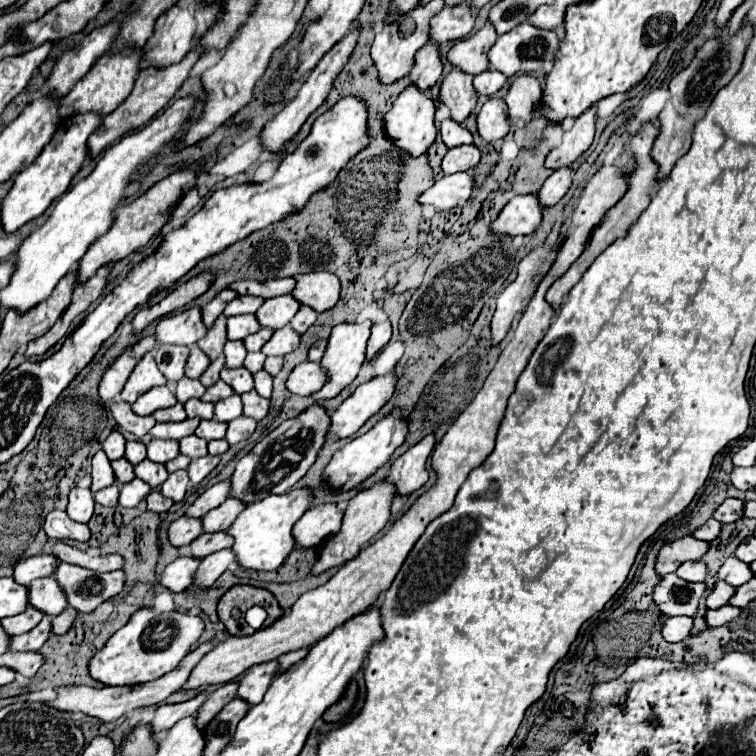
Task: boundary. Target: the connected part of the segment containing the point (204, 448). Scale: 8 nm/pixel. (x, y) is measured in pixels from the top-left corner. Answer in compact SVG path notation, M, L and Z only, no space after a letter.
M196 434L192 436L186 436L180 440L180 452L190 456L190 458L202 458L208 454L208 442L198 438Z

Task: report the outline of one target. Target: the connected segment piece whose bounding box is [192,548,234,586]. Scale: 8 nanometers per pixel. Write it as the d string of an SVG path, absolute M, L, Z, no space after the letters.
M224 548L224 550L218 550L218 552L206 556L202 560L198 576L194 578L192 584L210 586L230 566L230 562L234 562L234 552L230 552L230 548Z

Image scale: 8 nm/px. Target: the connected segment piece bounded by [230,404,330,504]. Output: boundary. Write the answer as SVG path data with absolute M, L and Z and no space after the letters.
M314 404L298 416L282 422L266 438L262 438L236 466L232 474L232 494L250 504L268 494L282 494L290 490L314 464L320 448L330 432L330 414L320 404Z

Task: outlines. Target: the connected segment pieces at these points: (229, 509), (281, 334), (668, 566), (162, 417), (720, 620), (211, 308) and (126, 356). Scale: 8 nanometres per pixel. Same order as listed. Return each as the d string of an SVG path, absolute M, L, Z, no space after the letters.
M226 498L226 502L222 502L218 508L210 510L210 512L202 518L204 532L218 532L218 530L230 528L232 520L238 518L238 514L242 512L242 508L246 508L246 504L242 504L240 500Z
M284 326L282 330L276 330L274 336L264 344L262 352L266 356L286 356L294 352L300 346L300 334L294 332L290 326Z
M684 536L684 538L676 538L674 542L666 544L660 554L658 554L658 562L656 562L656 572L658 574L668 574L668 572L676 572L680 564L688 562L688 560L700 560L710 548L710 542L706 540L694 540L694 536Z
M178 402L176 406L170 406L170 408L164 408L164 410L156 410L154 418L156 418L156 422L180 422L180 420L186 418L184 404Z
M726 604L726 606L718 608L718 610L708 610L706 620L708 620L710 626L724 626L724 624L730 624L732 620L736 620L740 614L742 614L742 608Z
M222 290L212 302L208 302L206 306L202 306L202 320L204 320L204 324L206 324L208 328L212 328L214 320L224 312L226 304L228 304L230 300L234 300L234 298L238 298L238 294L236 294L234 290Z
M150 336L150 338L142 338L132 348L128 348L122 356L118 356L116 362L106 370L106 374L100 380L100 388L98 388L100 398L102 400L110 400L118 392L122 392L130 372L138 364L138 358L142 358L144 352L152 352L156 348L158 348L158 340L154 340L154 336Z

